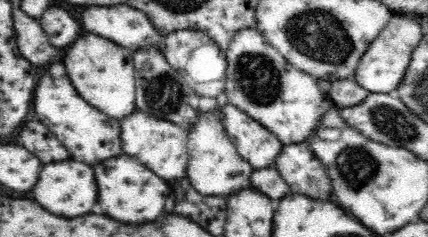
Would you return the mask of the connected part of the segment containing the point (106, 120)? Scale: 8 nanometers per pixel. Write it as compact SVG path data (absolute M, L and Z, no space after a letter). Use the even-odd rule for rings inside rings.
M57 63L49 66L49 74L41 78L36 92L33 93L32 106L39 122L43 122L67 146L67 150L73 156L79 156L79 158L95 164L95 162L101 162L101 160L124 153L121 150L120 122L104 115L80 97L69 80L63 64ZM43 86L47 86L47 88L43 88Z

